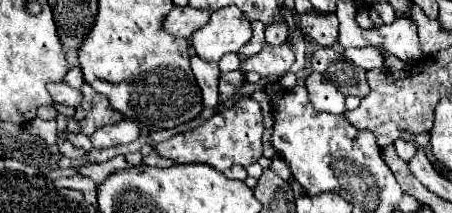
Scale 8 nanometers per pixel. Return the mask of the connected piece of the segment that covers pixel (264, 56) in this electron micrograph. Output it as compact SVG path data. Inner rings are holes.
M268 45L254 57L250 57L246 63L240 65L240 71L256 71L262 77L276 77L286 73L294 63L294 53L288 45L282 45L280 49L268 49Z

